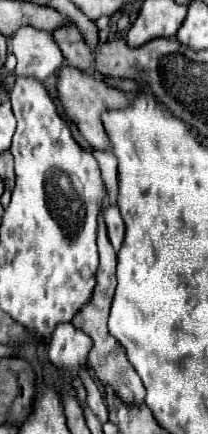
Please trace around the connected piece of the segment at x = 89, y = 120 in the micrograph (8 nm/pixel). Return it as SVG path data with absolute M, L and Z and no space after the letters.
M62 66L58 70L58 86L56 86L56 90L58 90L58 98L60 98L62 106L64 106L64 114L68 116L68 120L72 120L78 126L80 134L84 136L84 140L92 148L108 150L110 148L110 140L108 140L108 136L104 132L104 126L100 122L100 112L108 110L108 106L114 108L114 102L116 102L116 108L126 106L128 102L126 102L124 92L114 90L114 88L106 86L102 80L98 80L98 78L78 70L78 68L72 68L72 66Z

